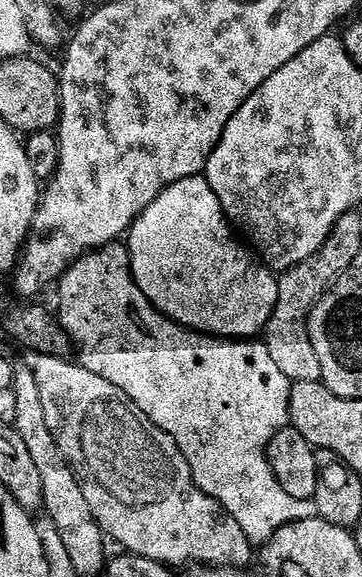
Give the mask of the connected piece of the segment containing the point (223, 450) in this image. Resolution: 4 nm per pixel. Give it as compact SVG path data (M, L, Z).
M121 244L103 246L88 254L84 254L82 258L78 258L65 271L64 276L59 279L59 285L56 287L56 290L58 298L58 311L56 310L56 313L59 315L62 330L69 335L70 343L75 347L75 354L77 350L78 356L76 355L76 357L79 359L80 366L87 368L87 372L95 372L95 376L103 376L103 380L115 384L115 388L123 391L130 403L160 433L165 434L171 439L178 455L185 459L185 465L189 467L189 477L193 479L194 485L219 503L222 510L235 520L235 524L239 524L239 528L249 537L250 543L264 544L269 541L270 536L279 527L285 526L289 522L298 522L303 517L302 507L297 504L291 505L289 496L283 492L276 482L276 478L272 474L266 458L266 443L269 439L276 436L280 430L286 429L290 425L289 388L291 383L287 376L283 376L283 372L279 372L279 368L275 365L275 360L271 360L271 356L267 356L267 348L264 341L218 340L212 336L194 336L192 331L186 330L178 325L178 323L170 322L166 315L158 313L150 306L149 302L139 292L139 288L133 283L133 274L129 271L129 255L126 247Z

